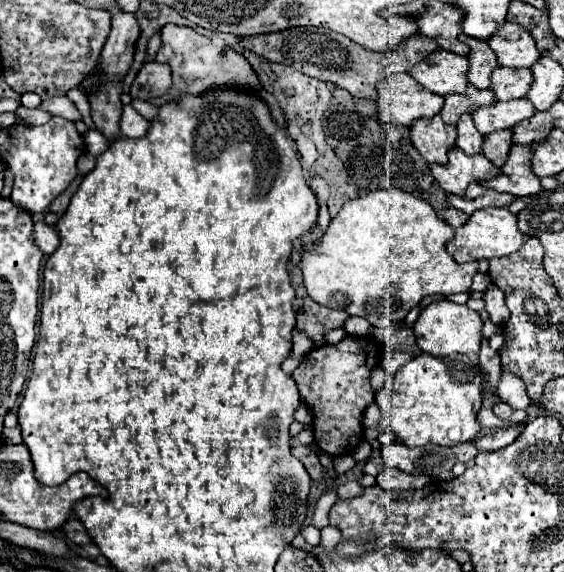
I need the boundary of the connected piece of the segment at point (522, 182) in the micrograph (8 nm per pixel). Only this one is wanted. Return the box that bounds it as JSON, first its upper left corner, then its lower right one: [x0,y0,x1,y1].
[480,145,542,197]

